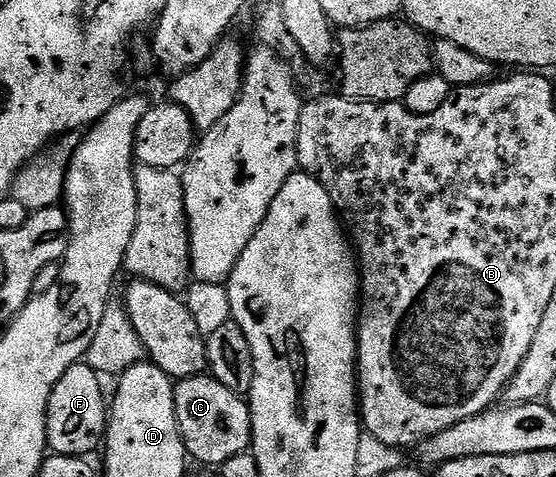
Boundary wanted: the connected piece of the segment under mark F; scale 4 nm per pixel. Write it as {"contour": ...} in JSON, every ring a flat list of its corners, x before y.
{"contour":[[77,364,58,380,48,405,48,445,51,453,91,455,91,450,99,451,108,428,109,403,100,387,101,375,87,364]]}

